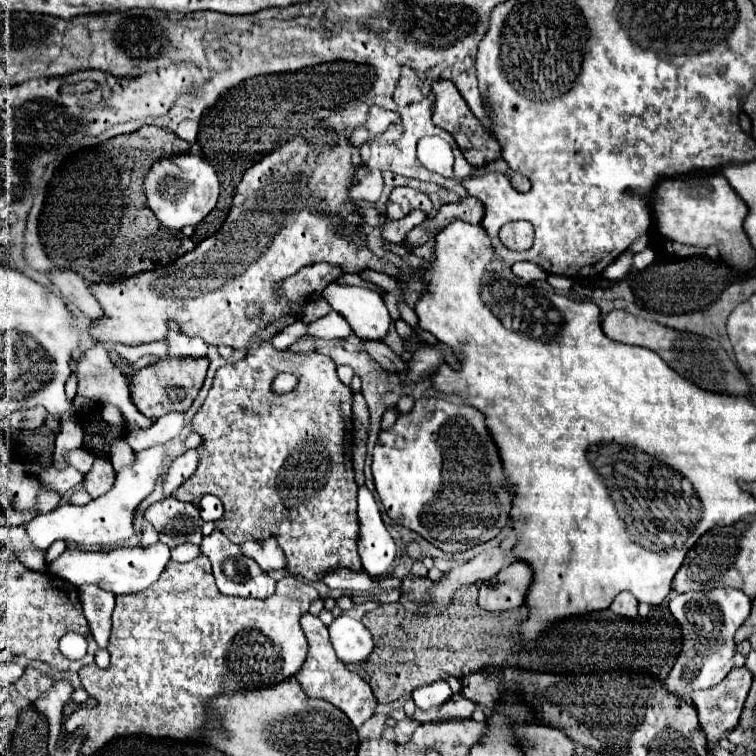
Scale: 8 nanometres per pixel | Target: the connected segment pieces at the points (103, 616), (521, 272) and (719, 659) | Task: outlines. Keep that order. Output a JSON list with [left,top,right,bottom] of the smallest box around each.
[[80,585,114,649],[512,261,548,281],[666,589,750,703]]

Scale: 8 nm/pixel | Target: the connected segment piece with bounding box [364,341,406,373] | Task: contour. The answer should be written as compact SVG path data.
M364 341L364 351L388 371L394 371L394 373L406 371L406 363L398 355L394 355L382 341Z

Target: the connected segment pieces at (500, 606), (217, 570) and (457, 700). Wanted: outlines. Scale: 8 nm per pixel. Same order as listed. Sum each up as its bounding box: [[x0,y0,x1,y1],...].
[[478,561,532,611],[200,531,274,599],[414,695,476,723]]

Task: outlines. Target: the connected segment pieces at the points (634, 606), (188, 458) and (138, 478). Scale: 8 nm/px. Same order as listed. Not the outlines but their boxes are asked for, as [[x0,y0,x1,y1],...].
[[610,591,638,617],[162,451,198,497],[26,445,166,549]]

